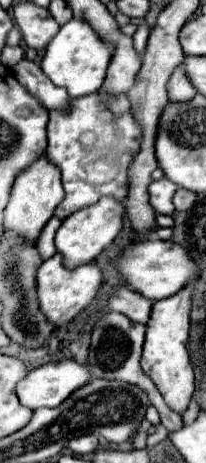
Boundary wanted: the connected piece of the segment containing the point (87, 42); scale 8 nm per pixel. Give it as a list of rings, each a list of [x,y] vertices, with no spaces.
[[[72,17],[60,27],[58,35],[46,47],[40,67],[50,77],[50,81],[54,81],[58,87],[66,87],[72,97],[84,97],[96,93],[102,87],[112,55],[114,43],[104,41],[84,19]]]

